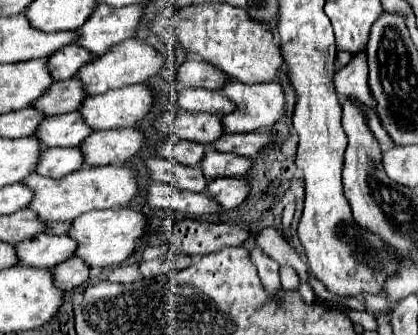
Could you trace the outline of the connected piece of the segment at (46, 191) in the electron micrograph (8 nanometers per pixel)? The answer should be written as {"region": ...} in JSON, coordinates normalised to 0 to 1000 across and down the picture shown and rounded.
{"region":[[[199,499],[146,534],[69,522],[55,552],[65,552],[84,582],[69,606],[69,624],[89,636],[89,654],[103,666],[117,660],[175,660],[179,648],[222,630],[222,624],[280,624],[299,618],[328,582],[323,510],[304,499]]]}

